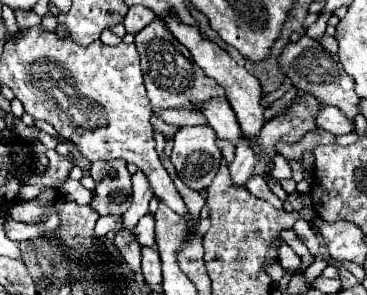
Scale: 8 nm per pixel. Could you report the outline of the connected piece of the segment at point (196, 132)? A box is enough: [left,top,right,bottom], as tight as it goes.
[172,125,222,191]

